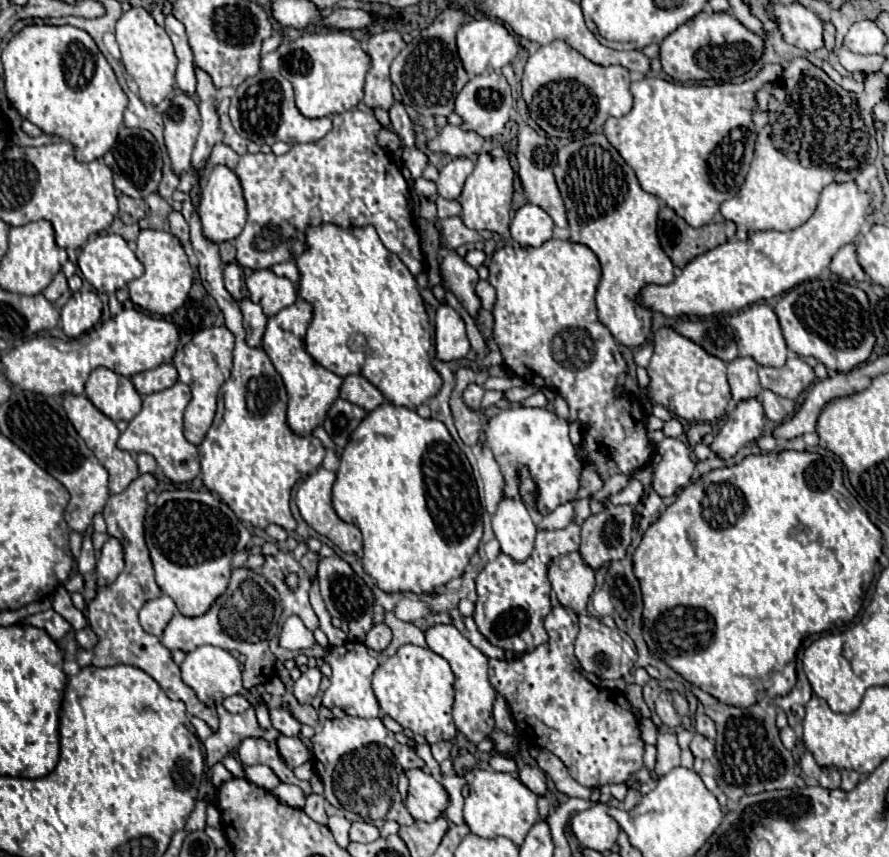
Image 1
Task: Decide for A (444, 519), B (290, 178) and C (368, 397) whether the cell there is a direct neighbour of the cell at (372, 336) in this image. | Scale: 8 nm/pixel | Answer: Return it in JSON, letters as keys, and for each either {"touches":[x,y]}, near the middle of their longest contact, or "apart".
{"A":{"touches":[400,405]},"B":{"touches":[356,226]},"C":{"touches":[369,381]}}

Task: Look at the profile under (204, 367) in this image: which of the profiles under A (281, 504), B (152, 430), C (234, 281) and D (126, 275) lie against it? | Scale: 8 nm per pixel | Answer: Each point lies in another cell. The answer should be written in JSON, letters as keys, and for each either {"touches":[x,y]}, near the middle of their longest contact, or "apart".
{"A":{"touches":[223,382]},"B":{"touches":[183,414]},"C":"apart","D":"apart"}

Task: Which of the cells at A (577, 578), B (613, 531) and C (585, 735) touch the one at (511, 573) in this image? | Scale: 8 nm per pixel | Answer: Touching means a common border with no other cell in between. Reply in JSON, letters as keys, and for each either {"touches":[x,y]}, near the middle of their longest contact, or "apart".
{"A":{"touches":[549,566]},"B":{"touches":[580,539]},"C":{"touches":[545,631]}}

